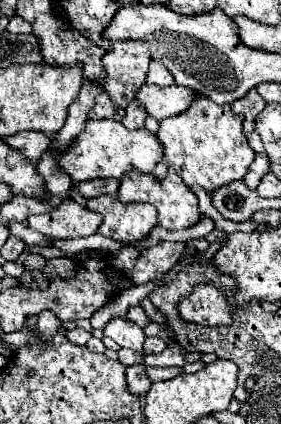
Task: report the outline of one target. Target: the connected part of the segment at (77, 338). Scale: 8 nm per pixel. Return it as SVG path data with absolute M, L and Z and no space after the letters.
M74 328L74 330L66 330L66 338L72 342L72 344L78 344L78 346L86 346L86 342L90 340L92 334L88 334L86 330L82 328Z

